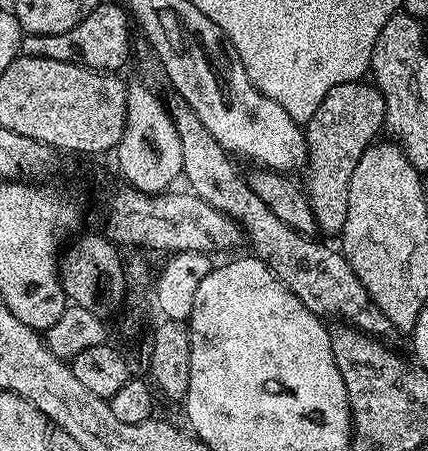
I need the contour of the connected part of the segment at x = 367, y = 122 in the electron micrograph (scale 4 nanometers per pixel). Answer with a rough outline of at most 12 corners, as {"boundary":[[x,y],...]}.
{"boundary":[[332,86],[305,124],[304,191],[341,233],[348,186],[383,131],[378,87]]}

